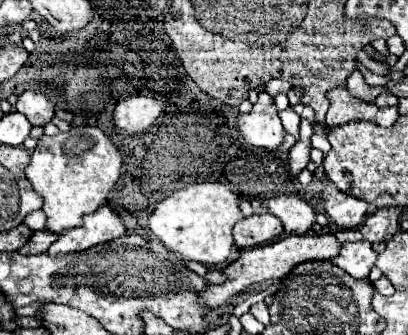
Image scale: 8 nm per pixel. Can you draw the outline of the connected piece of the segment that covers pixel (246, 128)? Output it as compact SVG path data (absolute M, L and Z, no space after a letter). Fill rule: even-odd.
M260 93L254 109L248 115L238 117L238 131L248 145L266 147L276 151L284 137L286 129L278 117L278 107L268 93Z

